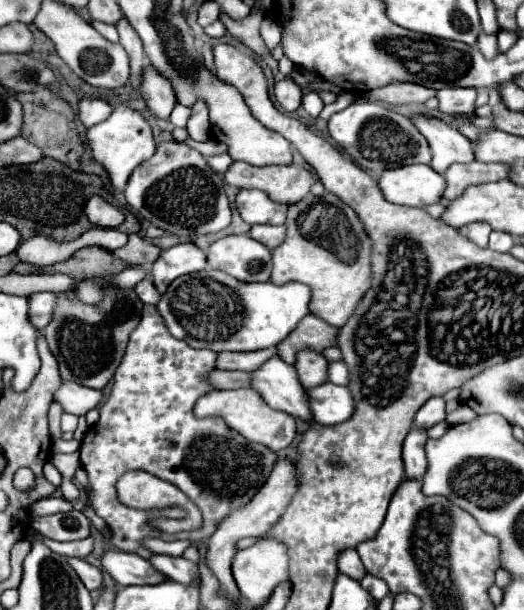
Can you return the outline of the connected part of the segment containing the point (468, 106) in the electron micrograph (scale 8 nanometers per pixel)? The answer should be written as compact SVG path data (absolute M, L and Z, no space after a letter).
M444 87L438 91L440 111L442 113L456 113L456 115L474 115L476 111L476 89L464 87Z

